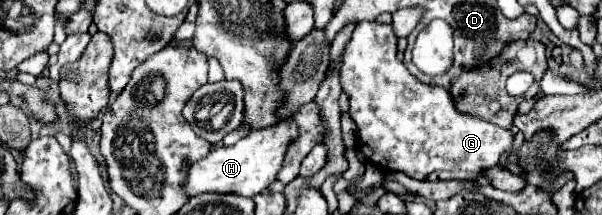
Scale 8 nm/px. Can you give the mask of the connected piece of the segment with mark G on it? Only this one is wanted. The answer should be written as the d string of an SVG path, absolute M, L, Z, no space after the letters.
M360 21L344 48L340 82L342 92L346 92L350 98L348 114L358 126L358 148L364 152L364 156L382 170L404 172L414 180L426 180L428 174L436 170L466 170L472 174L480 174L496 166L502 152L508 150L512 144L510 130L504 130L482 118L458 112L446 88L416 80L408 72L408 68L400 60L396 60L396 40L398 38L392 30L392 24Z

